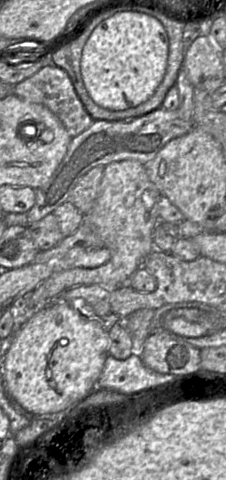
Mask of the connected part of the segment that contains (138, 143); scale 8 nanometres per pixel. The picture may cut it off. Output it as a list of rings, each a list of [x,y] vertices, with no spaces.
[[[161,109],[152,114],[146,115],[139,119],[129,121],[96,121],[92,125],[84,130],[82,133],[72,138],[66,155],[57,167],[54,174],[49,181],[35,189],[36,200],[34,206],[26,213],[28,225],[36,223],[44,218],[46,215],[52,213],[60,205],[68,201],[74,188],[76,187],[80,178],[86,174],[89,170],[96,166],[106,166],[111,162],[122,160],[137,160],[142,164],[152,161],[157,153],[168,143],[170,140],[187,134],[193,129],[193,116],[192,121],[185,121],[181,118],[180,113],[177,110],[165,110]]]

